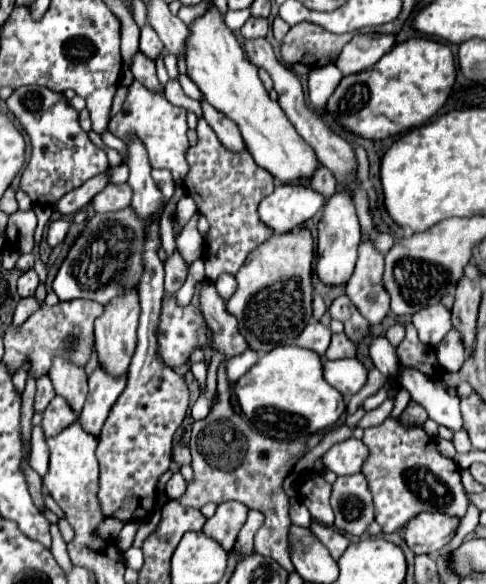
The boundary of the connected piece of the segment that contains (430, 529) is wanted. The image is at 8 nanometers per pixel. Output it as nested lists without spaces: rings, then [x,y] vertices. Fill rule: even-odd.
[[[422,512],[420,516],[414,516],[414,520],[408,520],[408,524],[400,528],[400,534],[408,548],[416,556],[420,556],[438,552],[442,546],[446,546],[452,540],[456,528],[456,518],[450,518],[440,512]]]

